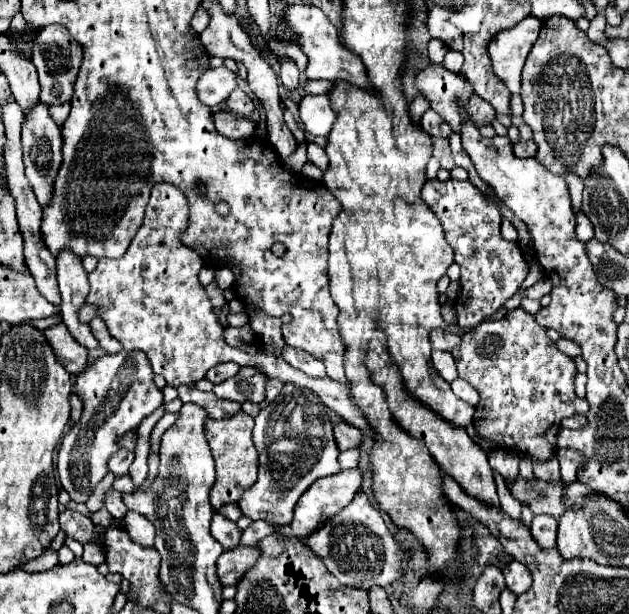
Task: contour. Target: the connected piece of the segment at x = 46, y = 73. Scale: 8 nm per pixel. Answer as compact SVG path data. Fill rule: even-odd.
M43 26L37 30L33 38L35 46L31 50L31 62L37 68L39 74L39 84L41 84L41 102L47 106L53 104L63 104L69 102L73 96L73 84L83 60L83 50L81 46L73 40L73 36L63 28L63 26Z

